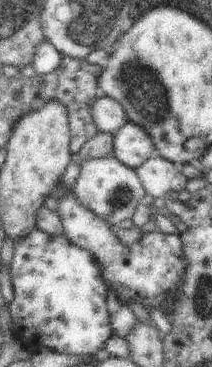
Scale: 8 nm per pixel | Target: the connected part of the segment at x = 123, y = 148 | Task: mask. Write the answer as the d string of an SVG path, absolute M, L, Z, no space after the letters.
M128 122L117 133L114 155L134 169L146 165L157 152L154 137L138 122Z

